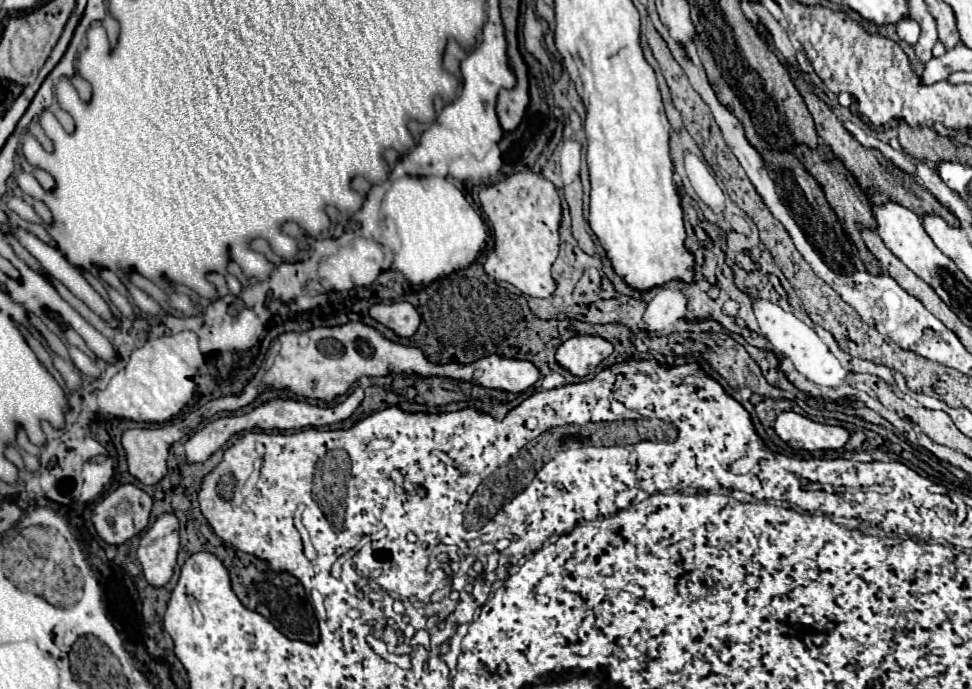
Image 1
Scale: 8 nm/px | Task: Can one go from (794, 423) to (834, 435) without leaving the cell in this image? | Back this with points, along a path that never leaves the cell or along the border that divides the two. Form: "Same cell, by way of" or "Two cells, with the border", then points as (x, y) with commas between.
Same cell, by way of (814, 427)

